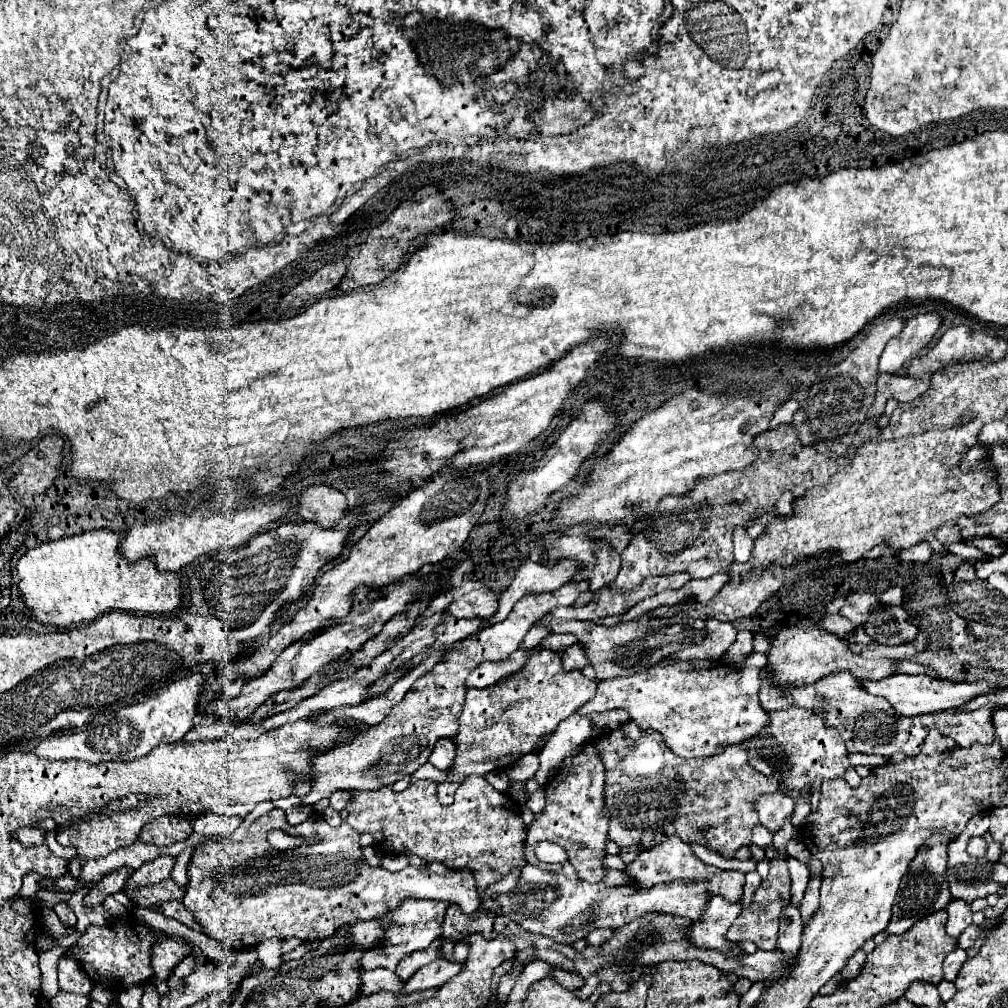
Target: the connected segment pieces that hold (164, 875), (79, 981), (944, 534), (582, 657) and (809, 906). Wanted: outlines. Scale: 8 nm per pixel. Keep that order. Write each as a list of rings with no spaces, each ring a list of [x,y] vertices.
[[[162,855],[150,863],[144,863],[140,869],[132,871],[132,875],[126,879],[124,889],[138,889],[138,887],[146,887],[152,883],[160,883],[164,879],[170,879],[170,871],[174,867],[174,857]]]
[[[66,957],[58,959],[58,983],[60,991],[80,993],[80,995],[88,995],[94,987],[92,979],[82,971],[82,965]]]
[[[946,523],[938,529],[938,539],[942,539],[944,543],[956,543],[956,541],[962,541],[962,535],[960,535],[960,527],[956,523]]]
[[[574,643],[568,649],[564,649],[562,653],[562,667],[564,671],[582,671],[588,665],[588,657],[586,651],[582,647],[582,643]]]
[[[810,877],[807,884],[804,898],[800,906],[801,918],[804,924],[807,924],[820,905],[820,877]]]

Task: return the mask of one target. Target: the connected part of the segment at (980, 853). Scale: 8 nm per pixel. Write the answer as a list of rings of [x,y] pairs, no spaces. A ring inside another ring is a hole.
[[[972,837],[968,841],[966,851],[968,851],[970,857],[984,857],[986,855],[986,843],[984,843],[984,839],[982,837]]]

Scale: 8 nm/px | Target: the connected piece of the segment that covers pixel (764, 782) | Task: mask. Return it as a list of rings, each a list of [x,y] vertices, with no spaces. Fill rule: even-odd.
[[[634,721],[624,723],[622,727],[618,727],[618,731],[602,733],[602,747],[598,747],[598,753],[606,771],[604,809],[606,813],[610,813],[608,837],[620,847],[640,845],[648,849],[674,835],[690,847],[698,843],[712,853],[720,853],[724,859],[734,859],[734,853],[742,845],[752,845],[752,829],[758,825],[754,801],[760,795],[774,793],[778,789],[778,781],[764,777],[748,765],[748,753],[738,745],[726,747],[718,755],[710,757],[682,759],[670,751],[658,731],[642,731]],[[666,765],[674,767],[682,775],[678,783],[676,779],[668,779],[664,775]]]

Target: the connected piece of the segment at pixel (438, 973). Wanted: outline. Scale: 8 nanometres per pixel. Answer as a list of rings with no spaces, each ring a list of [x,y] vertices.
[[[436,959],[428,965],[424,965],[422,969],[418,969],[404,985],[404,989],[400,992],[402,995],[414,993],[414,991],[424,991],[430,987],[438,987],[442,983],[446,983],[448,979],[452,979],[454,975],[458,975],[462,969],[462,963],[450,963],[446,959]]]

